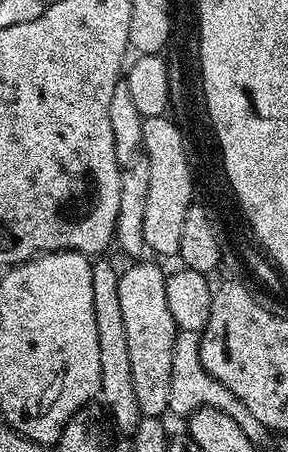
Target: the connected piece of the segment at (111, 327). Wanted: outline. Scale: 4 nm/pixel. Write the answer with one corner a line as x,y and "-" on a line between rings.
99,259
91,265
91,274
93,275
93,319
97,319
97,347
101,350
101,387
99,388
98,400
103,401
102,408
109,418
110,424
123,432
123,435
129,435
137,427
137,423
143,418
141,407
137,407
137,394
133,388
133,366
129,359
129,338
125,335
125,319
121,316
121,299
117,296
117,287
119,286
118,268
114,269
109,262

